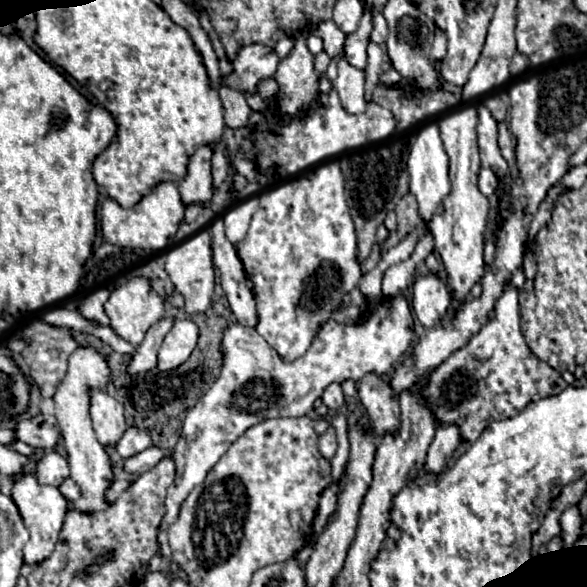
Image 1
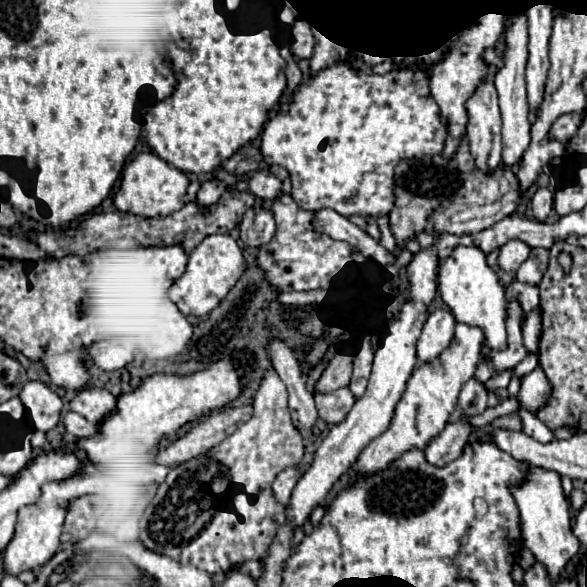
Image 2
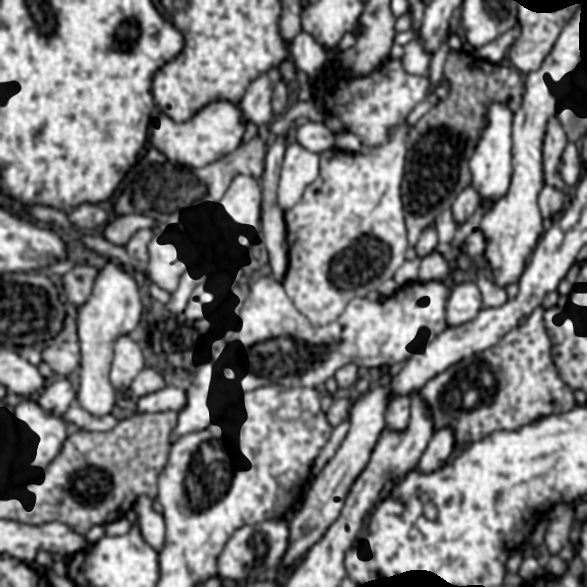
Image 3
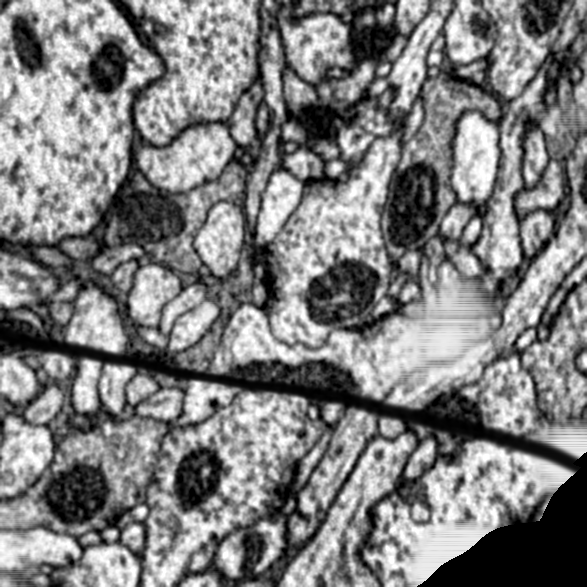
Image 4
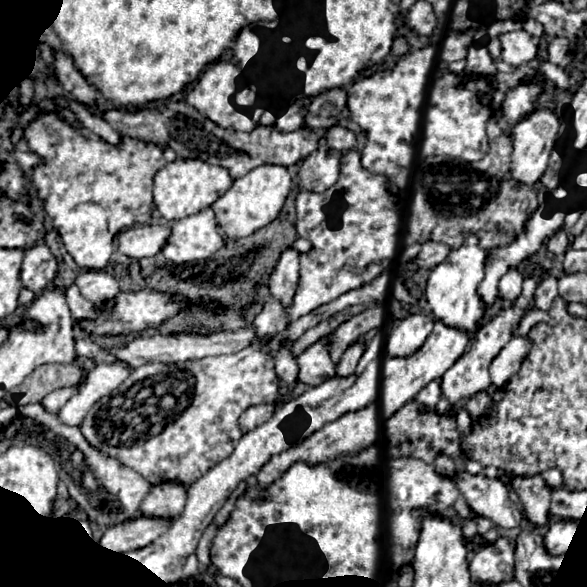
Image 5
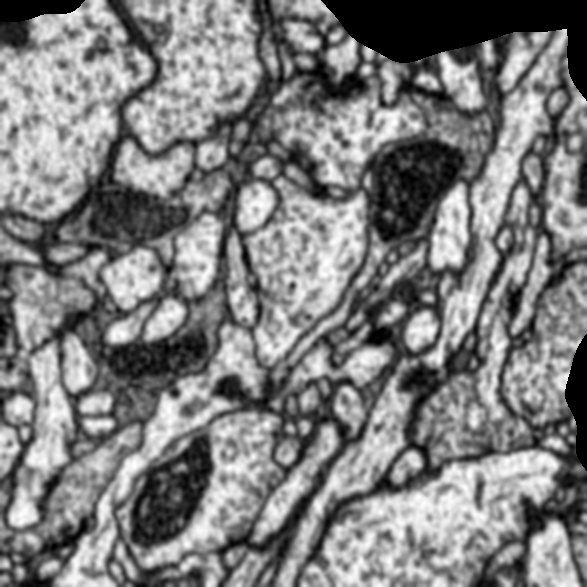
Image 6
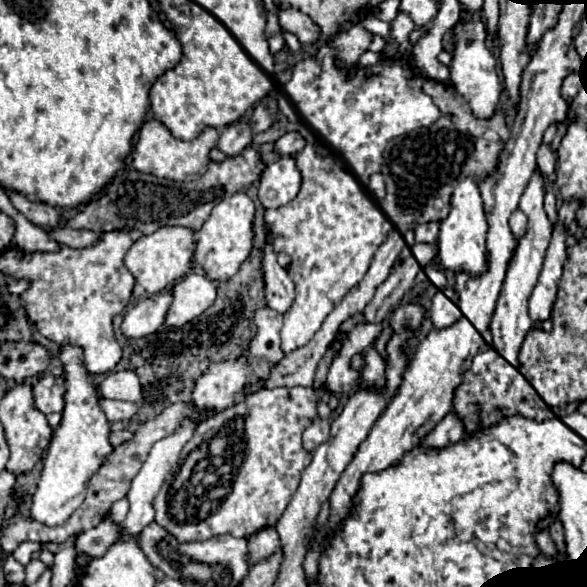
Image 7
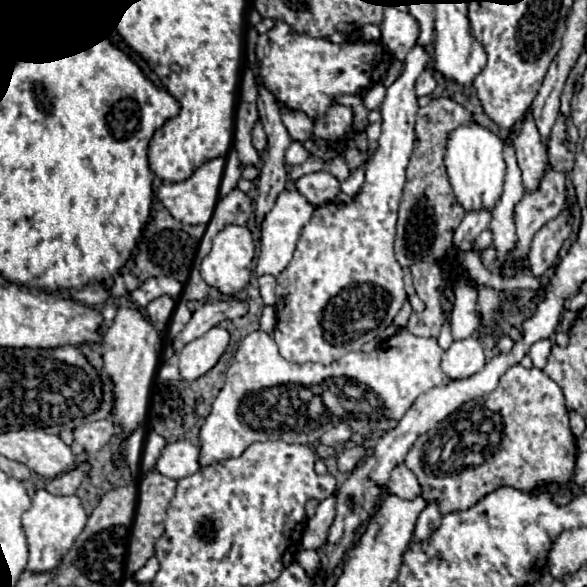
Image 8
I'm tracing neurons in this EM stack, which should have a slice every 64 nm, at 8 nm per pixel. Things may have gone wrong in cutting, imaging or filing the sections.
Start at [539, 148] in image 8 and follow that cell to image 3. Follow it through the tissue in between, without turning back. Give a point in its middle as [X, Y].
[555, 141]

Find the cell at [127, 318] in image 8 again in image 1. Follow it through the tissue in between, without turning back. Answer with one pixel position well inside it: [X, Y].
[91, 466]

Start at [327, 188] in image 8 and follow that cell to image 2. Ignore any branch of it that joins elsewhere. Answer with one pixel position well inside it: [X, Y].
[263, 185]

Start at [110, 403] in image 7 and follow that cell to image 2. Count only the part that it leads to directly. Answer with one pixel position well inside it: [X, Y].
[77, 426]

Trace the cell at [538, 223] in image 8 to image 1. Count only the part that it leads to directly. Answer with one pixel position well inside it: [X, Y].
[506, 142]

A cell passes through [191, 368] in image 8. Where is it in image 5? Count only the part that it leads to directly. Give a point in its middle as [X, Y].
[195, 239]

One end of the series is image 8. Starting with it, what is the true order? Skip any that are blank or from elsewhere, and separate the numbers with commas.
8, 4, 3, 1, 6, 7, 5, 2

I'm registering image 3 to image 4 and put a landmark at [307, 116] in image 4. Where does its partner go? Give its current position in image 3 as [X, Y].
[325, 89]

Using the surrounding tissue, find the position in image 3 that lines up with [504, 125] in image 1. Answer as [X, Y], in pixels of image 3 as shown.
[572, 151]

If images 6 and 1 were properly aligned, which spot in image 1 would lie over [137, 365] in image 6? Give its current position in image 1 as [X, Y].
[157, 393]

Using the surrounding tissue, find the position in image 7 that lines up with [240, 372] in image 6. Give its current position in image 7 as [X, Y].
[271, 353]

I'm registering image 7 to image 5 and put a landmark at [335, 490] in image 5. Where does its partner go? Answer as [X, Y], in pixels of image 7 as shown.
[402, 480]

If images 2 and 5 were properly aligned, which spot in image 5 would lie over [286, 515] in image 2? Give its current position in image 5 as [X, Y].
[236, 452]

